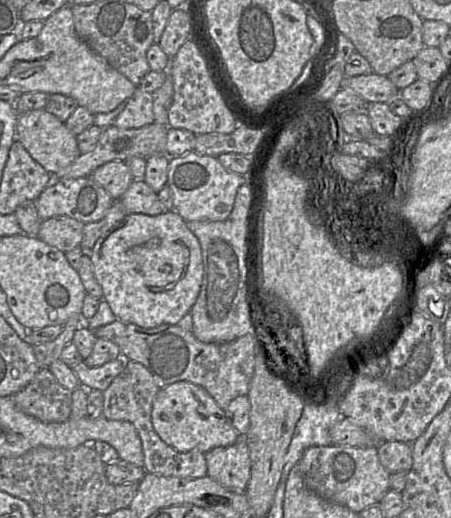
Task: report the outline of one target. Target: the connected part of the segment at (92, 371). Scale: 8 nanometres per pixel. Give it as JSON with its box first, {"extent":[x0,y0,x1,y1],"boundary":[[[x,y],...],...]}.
{"extent":[72,357,126,392],"boundary":[[[123,357],[109,361],[101,366],[90,367],[84,360],[72,368],[80,385],[87,390],[103,392],[111,382],[123,371],[126,360]]]}

